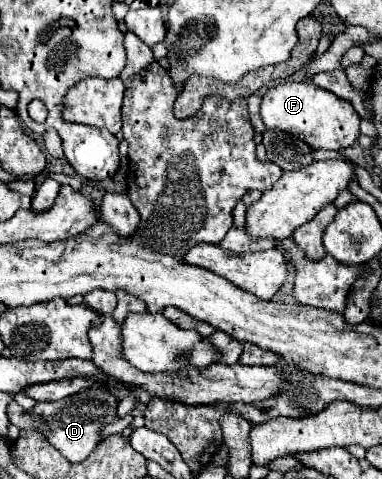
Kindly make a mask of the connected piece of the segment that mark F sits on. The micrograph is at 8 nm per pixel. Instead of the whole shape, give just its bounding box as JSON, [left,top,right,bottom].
[261,83,361,149]

